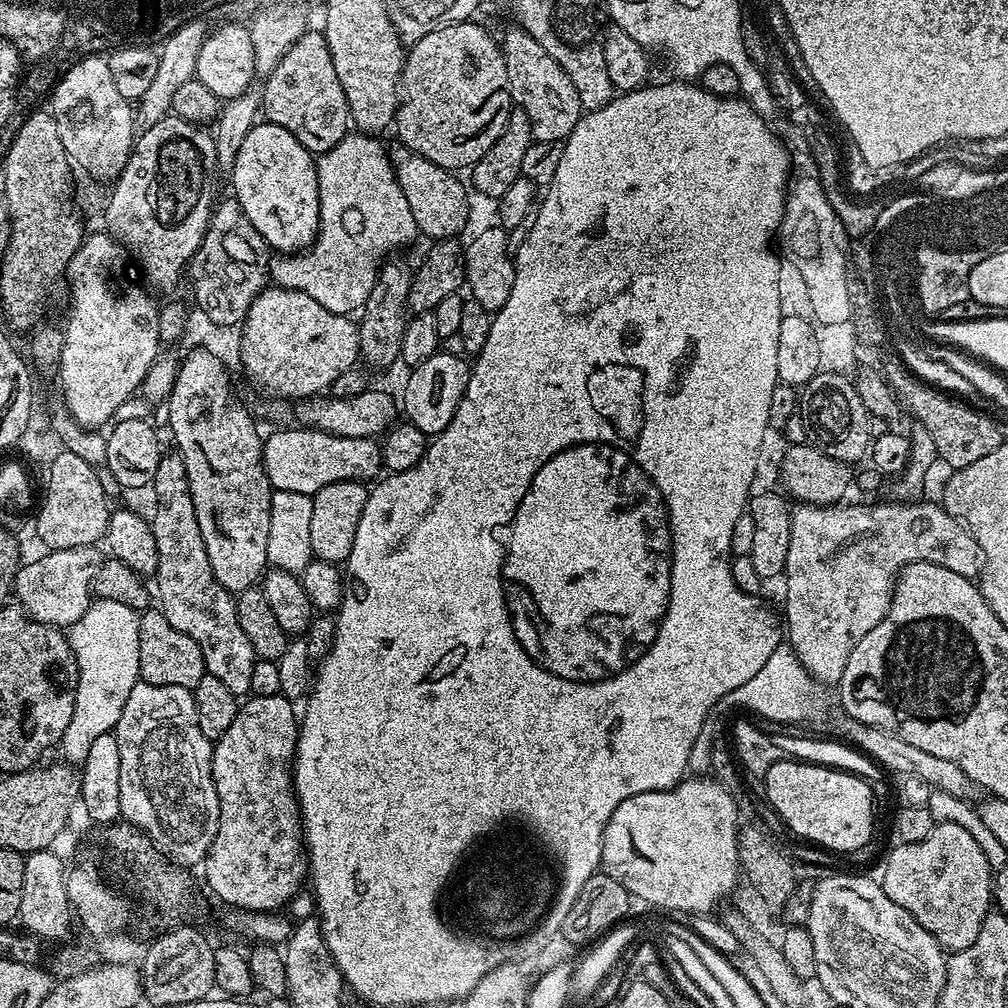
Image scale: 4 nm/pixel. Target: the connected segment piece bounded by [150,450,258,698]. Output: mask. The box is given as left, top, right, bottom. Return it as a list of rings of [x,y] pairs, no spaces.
[[[165,451],[158,462],[158,474],[154,474],[150,492],[156,495],[156,509],[150,515],[154,542],[158,542],[158,566],[154,577],[154,596],[160,599],[158,611],[182,634],[190,634],[194,642],[202,650],[204,667],[207,675],[219,678],[238,698],[244,698],[252,691],[250,677],[254,674],[254,665],[258,657],[254,654],[254,646],[246,639],[242,626],[238,626],[236,601],[233,593],[226,591],[222,582],[214,578],[214,570],[210,570],[210,558],[206,554],[206,542],[202,542],[202,530],[198,530],[198,514],[194,514],[194,498],[190,494],[190,482],[186,478],[186,466],[179,451]]]

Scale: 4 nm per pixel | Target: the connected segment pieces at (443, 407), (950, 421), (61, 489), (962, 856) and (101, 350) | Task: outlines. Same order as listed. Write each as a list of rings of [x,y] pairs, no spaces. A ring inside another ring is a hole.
[[[438,350],[426,362],[415,365],[404,384],[404,404],[402,400],[402,412],[406,415],[407,423],[418,426],[430,438],[437,436],[446,426],[450,426],[450,418],[458,410],[462,398],[466,394],[466,386],[470,382],[472,369],[469,361],[464,361],[463,355],[455,356],[452,352]]]
[[[892,354],[882,367],[882,375],[891,386],[893,394],[900,402],[900,407],[908,412],[913,421],[926,426],[926,430],[933,435],[937,446],[938,457],[945,459],[953,470],[970,466],[970,462],[978,462],[978,458],[986,458],[990,450],[998,447],[1005,440],[1005,433],[984,412],[971,408],[968,402],[957,398],[915,376],[904,365],[899,356]]]
[[[66,450],[58,454],[54,466],[50,466],[46,471],[46,477],[48,485],[43,485],[42,499],[34,516],[37,536],[52,550],[99,545],[105,539],[108,530],[110,496],[104,491],[102,482],[98,482],[95,470],[86,466],[84,459],[78,458],[78,454]]]
[[[946,822],[945,824],[937,824],[935,828],[932,828],[930,834],[926,834],[926,838],[922,838],[922,842],[914,842],[913,844],[897,843],[895,847],[896,849],[889,854],[888,861],[884,864],[882,887],[886,898],[890,898],[890,902],[898,902],[898,906],[902,906],[902,910],[906,910],[912,915],[939,942],[945,953],[961,952],[969,948],[974,942],[974,938],[978,936],[978,930],[982,930],[982,922],[988,916],[994,904],[994,870],[982,848],[978,846],[978,842],[974,842],[974,838],[966,830],[962,830],[962,826],[954,826],[954,822]]]
[[[96,232],[93,236],[91,233],[74,254],[74,258],[68,261],[67,277],[70,281],[70,305],[72,304],[73,312],[69,314],[68,324],[64,328],[64,345],[58,361],[60,388],[64,391],[62,403],[68,408],[68,413],[89,430],[103,429],[103,424],[107,425],[117,415],[115,412],[135,392],[137,395],[150,366],[162,352],[160,308],[139,283],[128,284],[124,277],[125,245],[117,237],[104,232]]]

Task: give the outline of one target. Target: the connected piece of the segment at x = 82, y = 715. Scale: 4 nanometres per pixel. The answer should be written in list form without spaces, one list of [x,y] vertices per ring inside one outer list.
[[[97,599],[88,605],[86,614],[78,618],[67,629],[68,645],[72,648],[75,673],[74,687],[76,701],[70,724],[62,734],[58,745],[63,759],[73,766],[83,765],[94,738],[112,732],[118,718],[122,718],[122,706],[130,698],[130,690],[140,680],[138,666],[138,626],[140,618],[137,609],[126,606],[121,600]]]

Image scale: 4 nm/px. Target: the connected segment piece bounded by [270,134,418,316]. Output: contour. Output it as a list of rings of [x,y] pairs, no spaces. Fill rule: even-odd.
[[[349,134],[329,152],[319,153],[316,173],[320,191],[320,228],[316,238],[303,254],[284,254],[276,258],[280,260],[273,259],[270,264],[273,285],[310,294],[318,306],[326,306],[326,310],[339,316],[363,309],[386,258],[395,253],[392,252],[395,248],[410,243],[418,236],[414,214],[410,214],[410,202],[406,202],[402,186],[398,186],[393,161],[388,161],[383,146],[376,140],[379,139],[372,134]]]

